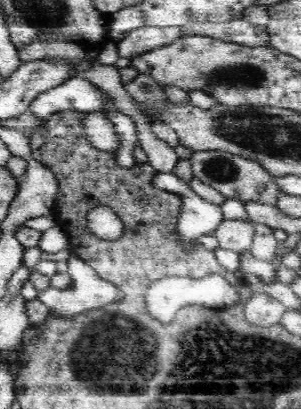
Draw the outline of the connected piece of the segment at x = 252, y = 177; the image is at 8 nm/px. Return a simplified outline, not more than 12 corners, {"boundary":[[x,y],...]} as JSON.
{"boundary":[[195,151],[194,177],[226,199],[276,205],[276,176],[257,161]]}

